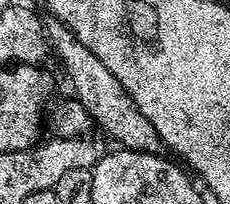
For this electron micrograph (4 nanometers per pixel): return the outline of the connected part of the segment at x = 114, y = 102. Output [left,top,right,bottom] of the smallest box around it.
[45,18,162,152]

